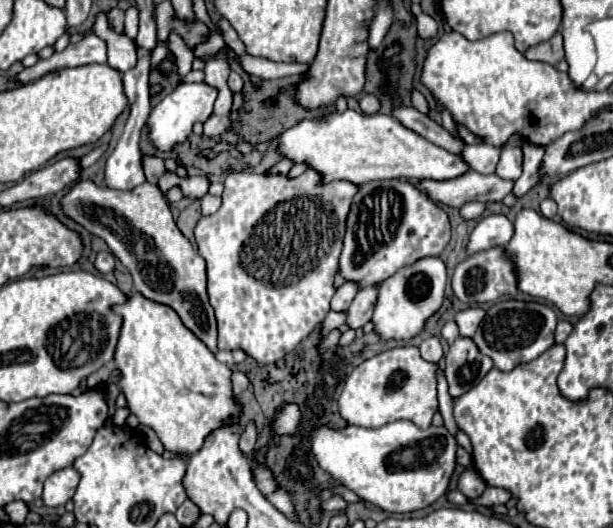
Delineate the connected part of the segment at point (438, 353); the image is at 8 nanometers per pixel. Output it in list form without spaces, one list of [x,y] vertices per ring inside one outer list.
[[[427,338],[427,340],[423,340],[421,342],[421,346],[419,346],[419,350],[421,350],[421,356],[425,358],[425,360],[433,360],[433,362],[439,362],[441,360],[441,356],[443,356],[443,348],[441,348],[441,342],[439,342],[439,338]]]

